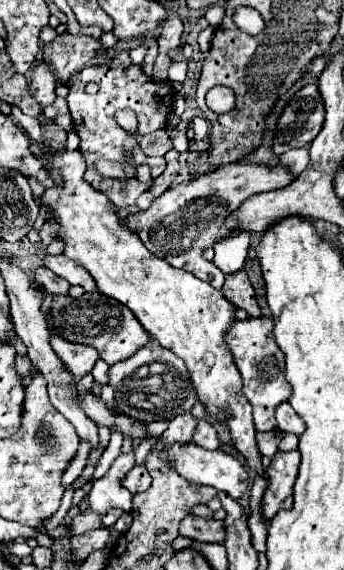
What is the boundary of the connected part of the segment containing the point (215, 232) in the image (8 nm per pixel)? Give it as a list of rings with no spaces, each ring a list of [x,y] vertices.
[[[237,162],[219,166],[213,172],[201,174],[181,184],[173,184],[159,198],[153,200],[147,212],[129,214],[121,218],[121,224],[133,230],[153,256],[169,262],[175,268],[195,274],[197,278],[209,282],[213,288],[219,290],[223,286],[225,274],[213,262],[203,258],[203,250],[217,242],[225,218],[233,210],[237,210],[243,200],[259,192],[283,188],[291,180],[293,180],[291,174],[283,166],[267,168],[259,164],[237,164]]]

